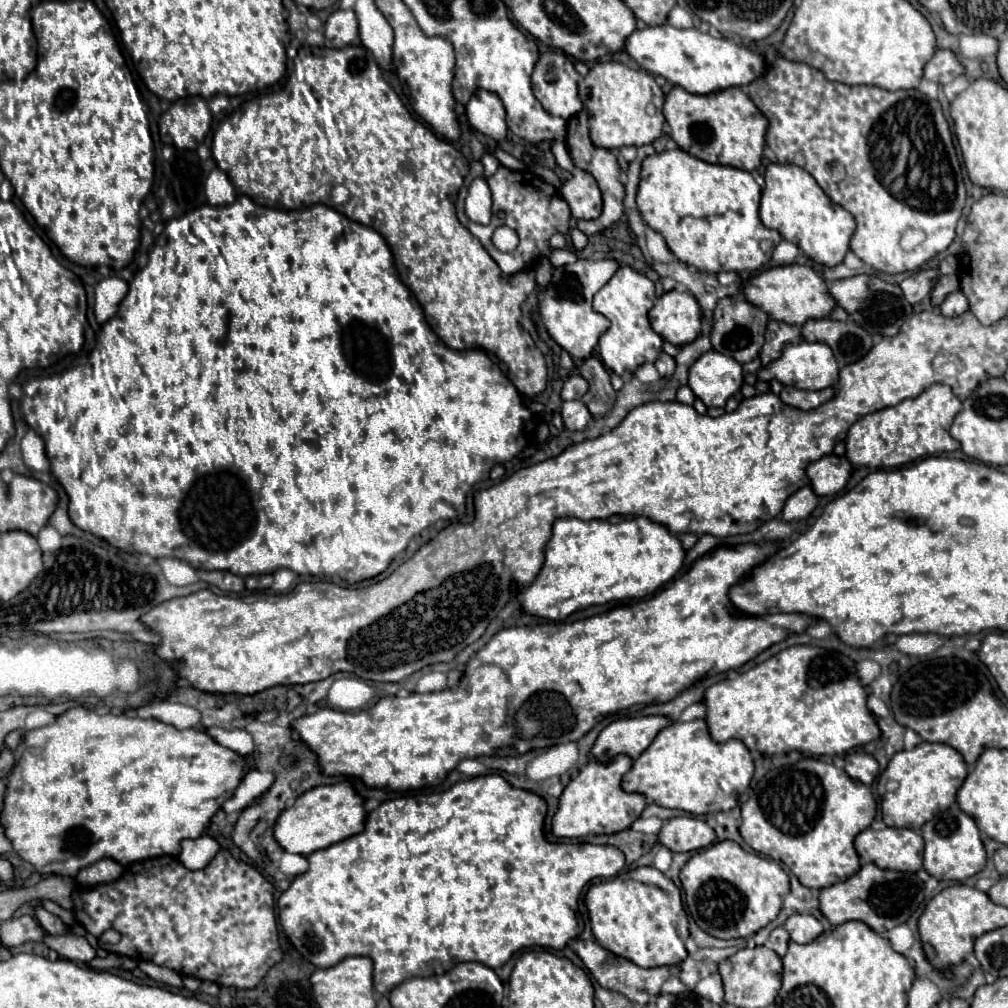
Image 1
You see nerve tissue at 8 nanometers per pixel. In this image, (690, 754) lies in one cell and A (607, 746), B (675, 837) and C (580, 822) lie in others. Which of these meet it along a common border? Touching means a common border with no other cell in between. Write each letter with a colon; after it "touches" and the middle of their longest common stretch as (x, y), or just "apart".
A: touches (652, 741)
B: touches (694, 815)
C: touches (628, 791)

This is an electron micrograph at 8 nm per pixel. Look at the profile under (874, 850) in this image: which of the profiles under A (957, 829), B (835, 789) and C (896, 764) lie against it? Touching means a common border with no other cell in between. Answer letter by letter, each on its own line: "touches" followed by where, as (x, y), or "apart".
A: touches (923, 848)
B: touches (855, 848)
C: touches (902, 827)

